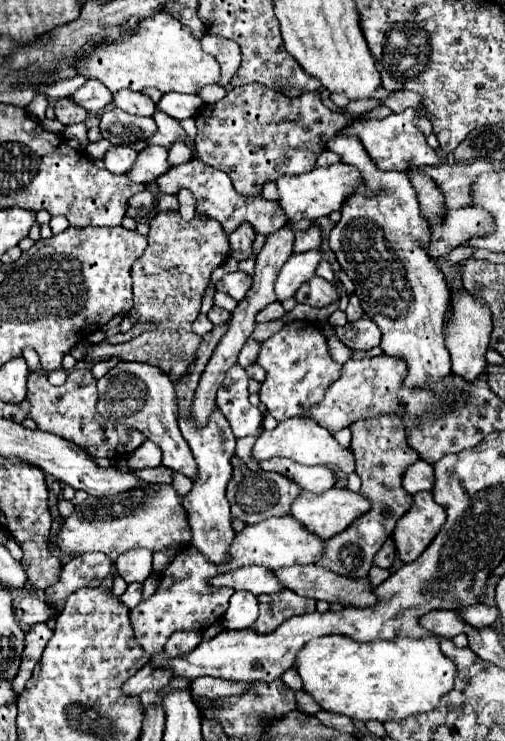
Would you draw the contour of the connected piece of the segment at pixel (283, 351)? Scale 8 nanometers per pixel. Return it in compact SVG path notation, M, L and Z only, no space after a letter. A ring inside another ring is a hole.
M304 320L288 322L268 340L264 340L258 354L258 364L268 374L260 388L260 400L266 404L268 414L272 414L276 420L300 416L304 408L316 404L316 400L324 396L324 388L336 380L342 368L328 356L328 342L322 330Z

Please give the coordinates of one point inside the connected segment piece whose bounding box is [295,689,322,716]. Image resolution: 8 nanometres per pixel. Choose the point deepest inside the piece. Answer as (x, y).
(305, 703)

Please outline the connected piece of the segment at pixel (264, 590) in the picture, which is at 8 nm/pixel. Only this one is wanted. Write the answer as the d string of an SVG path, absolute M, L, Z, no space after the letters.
M242 566L238 570L220 574L212 578L214 586L230 586L234 590L250 590L256 596L260 594L278 594L284 590L282 582L264 566Z

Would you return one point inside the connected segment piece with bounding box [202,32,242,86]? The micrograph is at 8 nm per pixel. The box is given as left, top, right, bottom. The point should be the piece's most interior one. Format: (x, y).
(227, 52)

